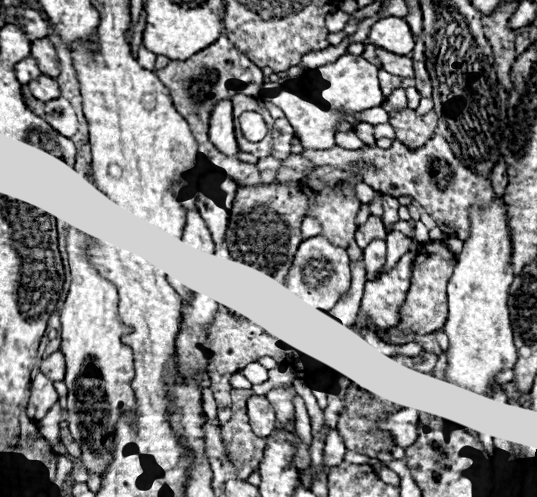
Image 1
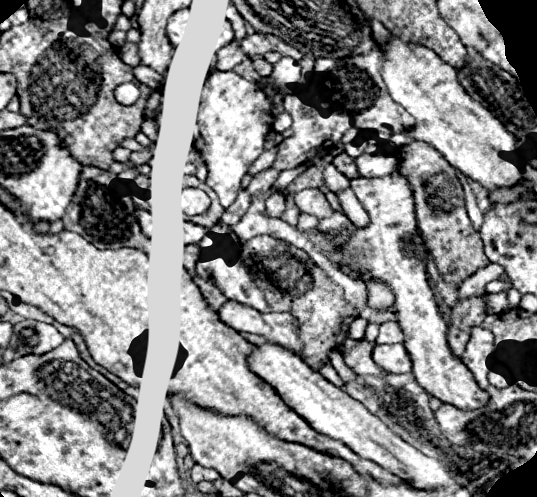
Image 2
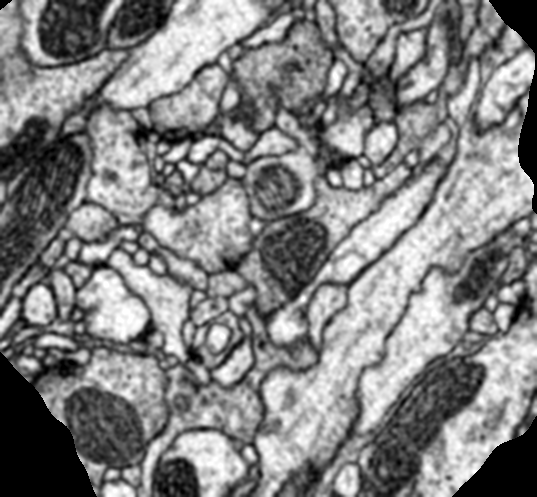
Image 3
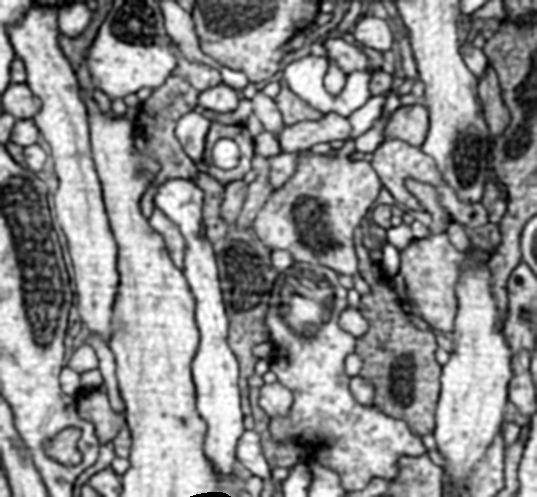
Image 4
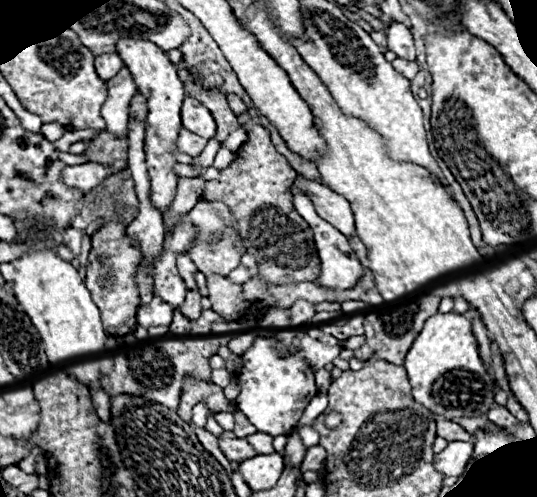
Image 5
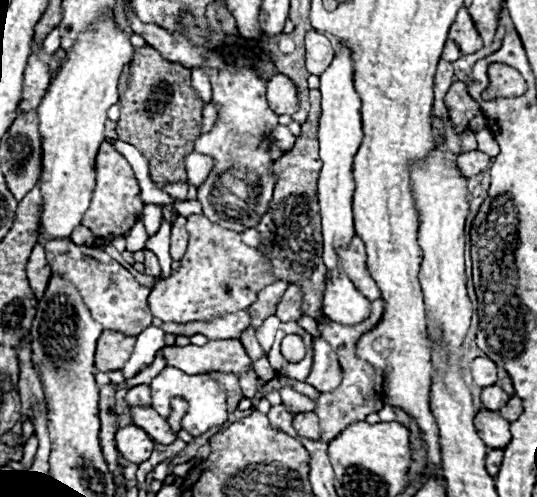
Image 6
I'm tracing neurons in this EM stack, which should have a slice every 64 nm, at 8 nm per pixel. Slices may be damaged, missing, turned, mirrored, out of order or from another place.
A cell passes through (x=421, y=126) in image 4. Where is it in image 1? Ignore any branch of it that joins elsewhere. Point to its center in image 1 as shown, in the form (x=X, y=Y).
(x=413, y=130)

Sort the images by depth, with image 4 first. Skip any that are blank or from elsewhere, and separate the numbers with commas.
4, 6, 3, 1, 5, 2

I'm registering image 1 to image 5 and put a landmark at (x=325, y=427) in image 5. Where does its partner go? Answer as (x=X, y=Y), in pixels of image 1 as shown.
(x=315, y=39)

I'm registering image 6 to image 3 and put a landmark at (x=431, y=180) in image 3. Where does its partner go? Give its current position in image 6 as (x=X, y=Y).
(x=344, y=89)

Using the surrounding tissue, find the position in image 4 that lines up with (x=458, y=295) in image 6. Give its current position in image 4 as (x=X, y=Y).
(x=74, y=230)

